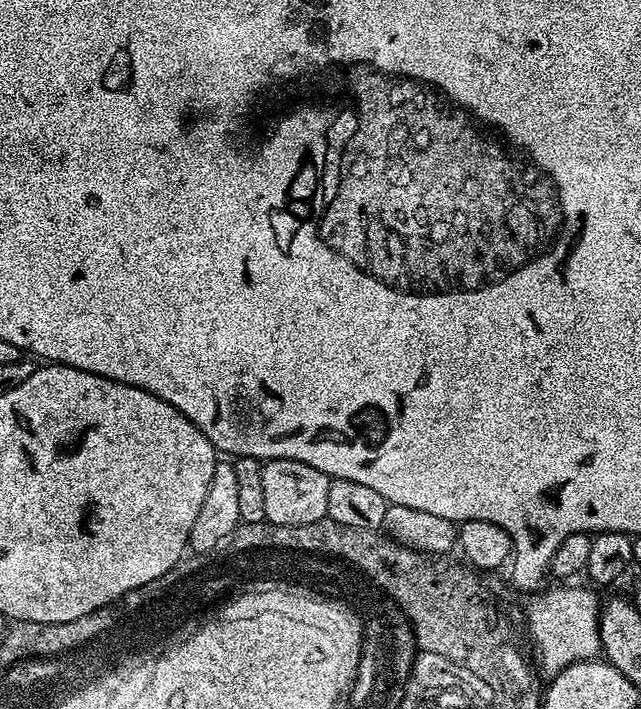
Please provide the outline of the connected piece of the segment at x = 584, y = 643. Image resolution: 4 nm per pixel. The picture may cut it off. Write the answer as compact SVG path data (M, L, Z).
M556 586L560 588L545 587L539 594L533 595L526 605L526 632L536 643L536 652L540 655L540 664L549 674L557 674L572 663L583 660L595 660L601 655L600 646L600 610L601 597L596 597L588 588L568 588L572 586Z

